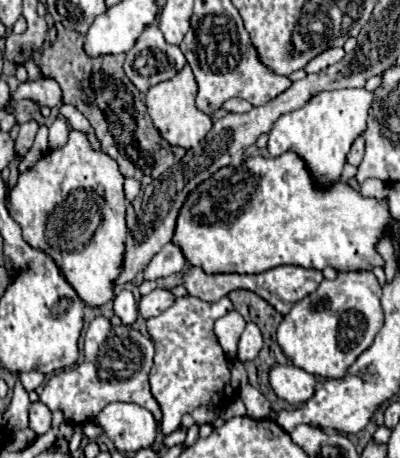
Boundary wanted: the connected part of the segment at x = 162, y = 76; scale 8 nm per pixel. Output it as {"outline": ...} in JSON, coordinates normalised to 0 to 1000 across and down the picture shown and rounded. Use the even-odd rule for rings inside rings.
{"outline":[[[390,52],[370,57],[335,105],[315,118],[310,157],[350,201],[430,175],[465,144],[465,127],[440,96],[420,96]]]}

